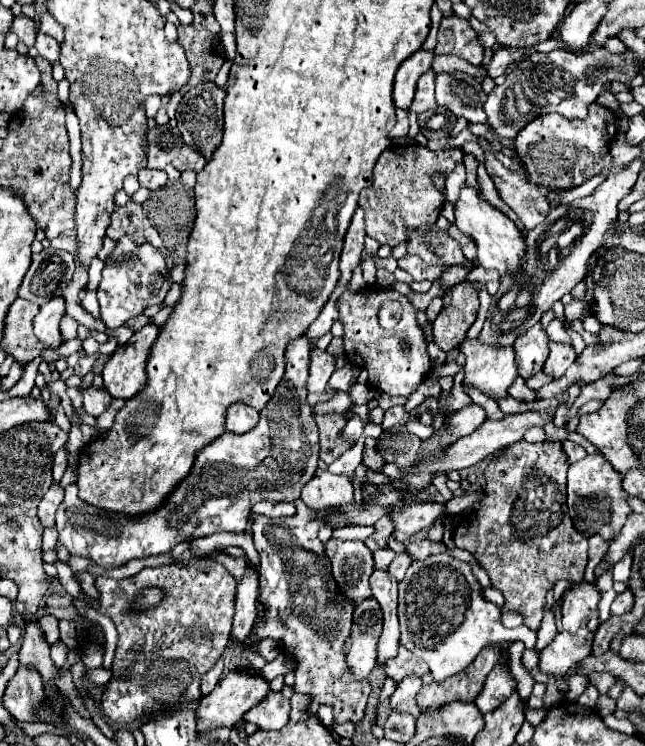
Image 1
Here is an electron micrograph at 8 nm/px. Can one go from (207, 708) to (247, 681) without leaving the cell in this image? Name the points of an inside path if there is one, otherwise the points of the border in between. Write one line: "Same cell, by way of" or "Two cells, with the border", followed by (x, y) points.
Same cell, by way of (229, 701)

